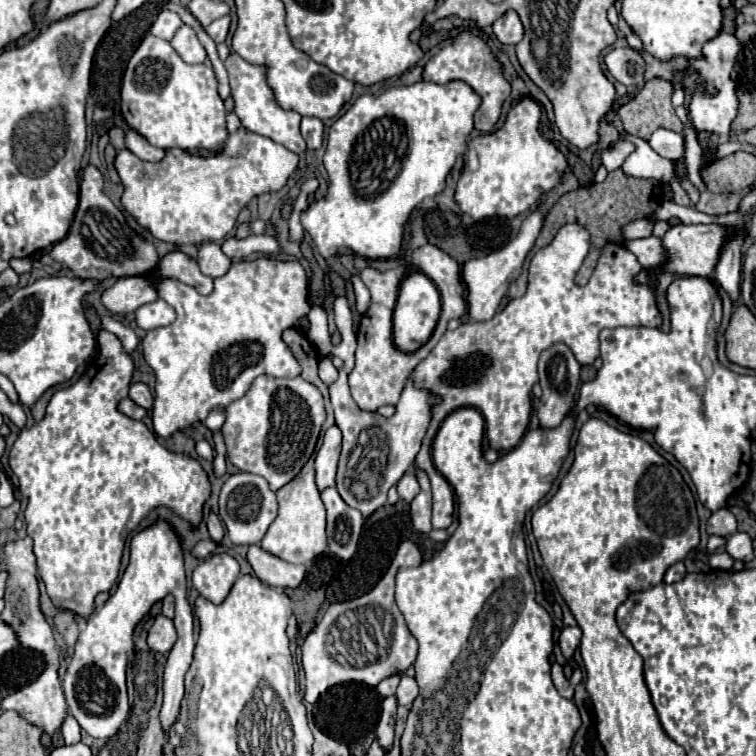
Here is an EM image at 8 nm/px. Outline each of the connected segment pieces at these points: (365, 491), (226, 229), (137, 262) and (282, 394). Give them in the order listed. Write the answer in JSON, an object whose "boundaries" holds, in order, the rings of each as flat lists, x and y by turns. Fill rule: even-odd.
{"boundaries":[[[345,296,335,298,333,312,335,312,337,330,343,336,341,344,335,346,335,356,339,356,345,362,345,366,339,370,337,382,329,386,331,404,335,408,335,422,343,432,343,450,341,450,341,460,337,470,337,490,349,506,357,508,367,518,387,502,387,490,393,484,397,484,399,478,405,474,405,470,413,464,415,454,421,448,421,440,429,428,431,412,435,404,441,404,441,396,431,392,429,388,417,388,409,378,401,394,401,400,397,404,397,410,391,418,383,418,377,412,359,410,359,406,351,398,349,384,347,384,347,374,351,372,355,362,353,358,355,330,353,330,351,310]],[[243,126,227,136,219,152,209,156,195,156,181,148,167,148,165,158,153,164,143,162,127,148,117,150,117,156,115,156,115,168,125,186,125,192,121,196,123,208,137,220,139,226,147,228,153,234,153,238,161,242,171,242,177,246,201,244,207,240,223,240,235,226,237,216,247,206,247,202,259,194,281,190,287,184,289,176,295,172,297,162,299,162,299,156,295,152,283,148,283,144,277,144,269,138,249,132]],[[91,164,83,166,81,176,83,178,81,178,79,208,75,212,73,224,69,228,69,234,63,240,53,244,53,248,49,252,51,258,61,262,61,264,65,264,77,278,105,280,109,276,121,278,121,276,133,276,133,274,151,272,155,268,155,264,159,262,155,246,145,242,145,240,141,240,125,224,125,216,121,214,121,210,115,208,115,204,103,194,103,176,95,166,91,166],[95,216,105,216,107,224,99,222,99,218,95,218]],[[259,376,253,380,253,386,243,398,227,406,225,414,223,438,229,462,243,472,263,476,273,492,301,472,315,450,321,426,325,422,321,392,301,376]]]}

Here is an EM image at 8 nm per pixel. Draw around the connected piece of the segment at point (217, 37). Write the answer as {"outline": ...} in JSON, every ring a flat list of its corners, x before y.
{"outline":[[223,16,215,22,209,24,209,28,205,28,205,32,215,40,215,42,225,42,227,32,229,32,229,24,231,24,231,16]]}

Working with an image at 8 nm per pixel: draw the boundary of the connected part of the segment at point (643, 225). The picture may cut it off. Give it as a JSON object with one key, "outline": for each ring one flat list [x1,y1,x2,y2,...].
{"outline":[[643,218,643,220,635,220,631,224,627,224,623,228,623,240,631,240,631,238,645,238,649,236,653,230,653,222]]}

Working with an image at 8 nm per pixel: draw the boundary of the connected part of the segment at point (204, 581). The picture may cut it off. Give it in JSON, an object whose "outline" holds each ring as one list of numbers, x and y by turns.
{"outline":[[221,552,211,554,193,570,193,586,213,604,221,604,239,576,239,562]]}

